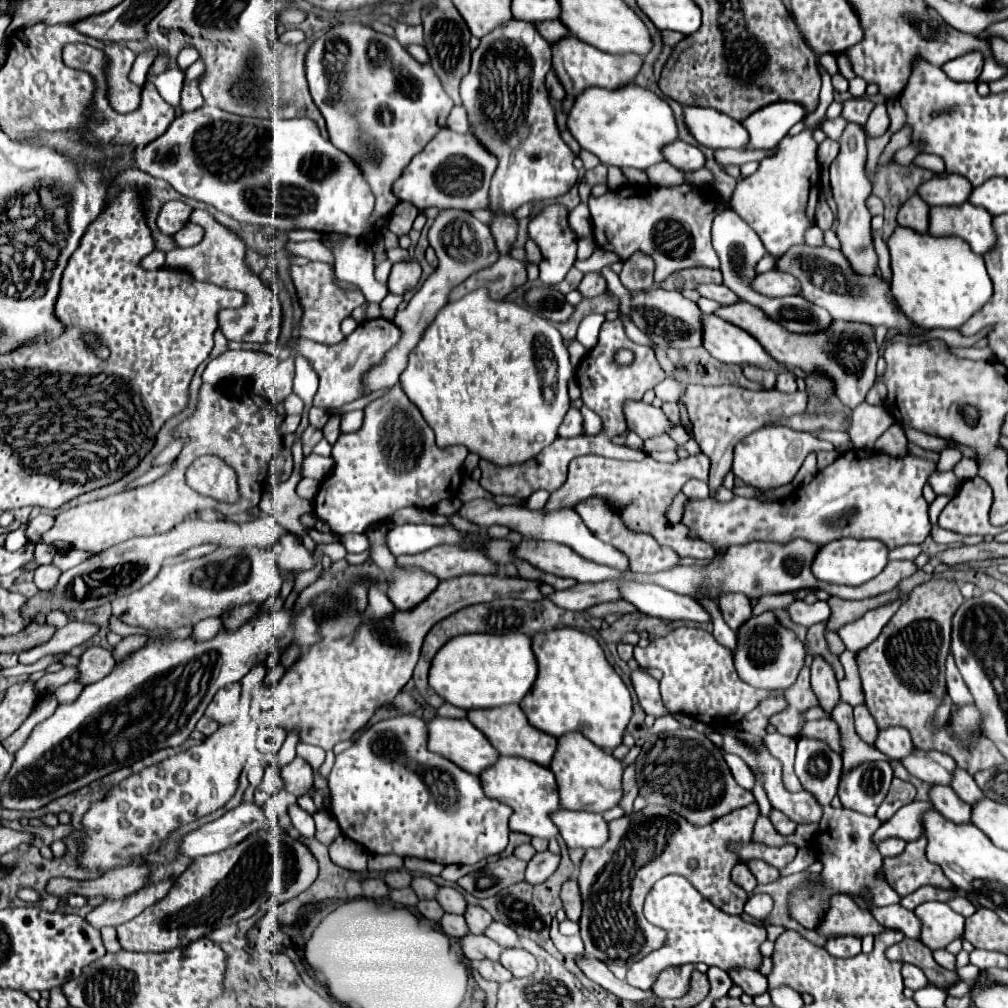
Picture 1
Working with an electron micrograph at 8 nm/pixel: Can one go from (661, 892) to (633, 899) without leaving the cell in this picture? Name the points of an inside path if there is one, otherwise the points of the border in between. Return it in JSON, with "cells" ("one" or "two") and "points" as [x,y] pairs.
{"cells":"two","points":[[650,924],[644,916],[643,908],[645,898],[649,890],[655,885],[655,882],[668,875],[681,875],[685,878]]}

